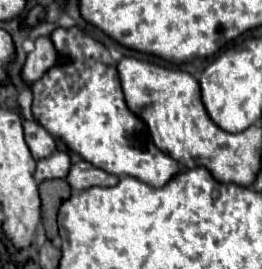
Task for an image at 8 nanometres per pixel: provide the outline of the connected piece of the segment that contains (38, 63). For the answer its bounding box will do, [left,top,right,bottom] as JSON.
[21,36,59,85]

